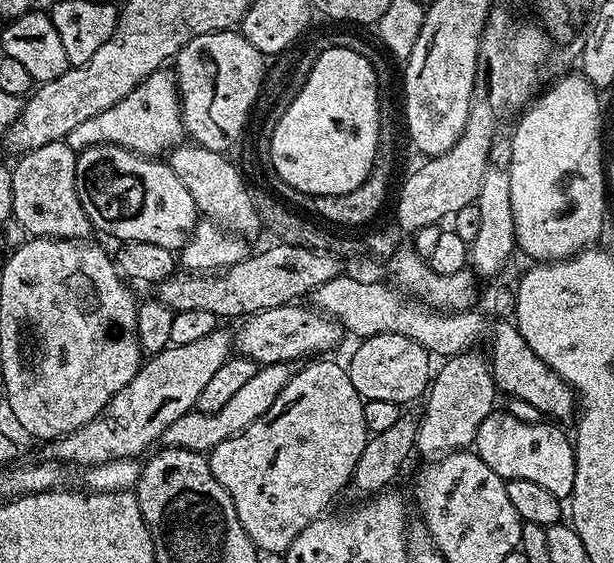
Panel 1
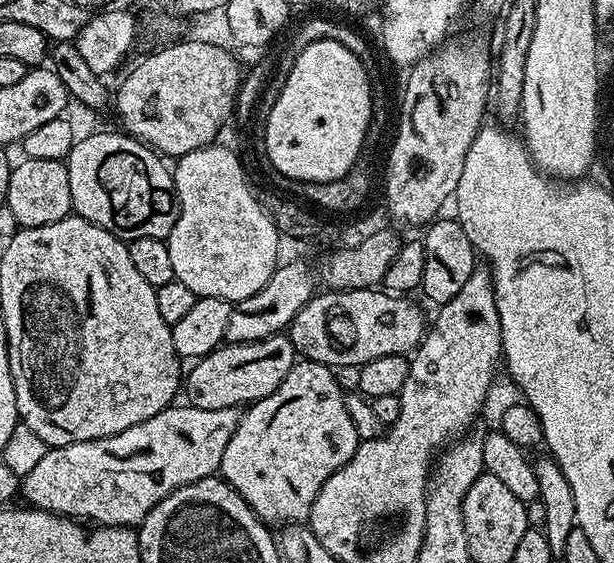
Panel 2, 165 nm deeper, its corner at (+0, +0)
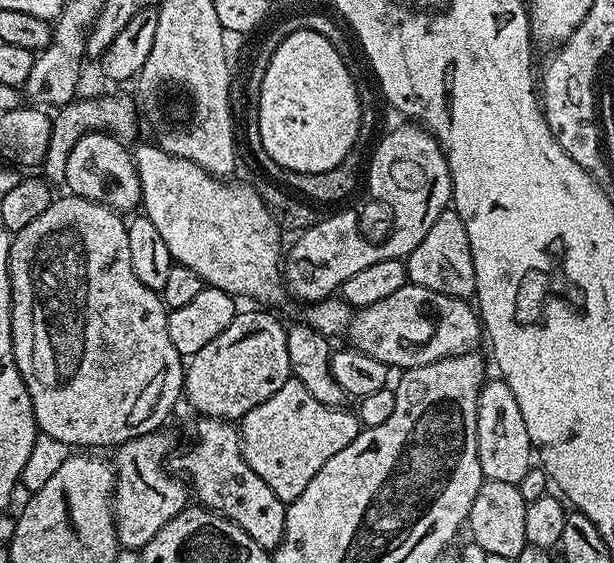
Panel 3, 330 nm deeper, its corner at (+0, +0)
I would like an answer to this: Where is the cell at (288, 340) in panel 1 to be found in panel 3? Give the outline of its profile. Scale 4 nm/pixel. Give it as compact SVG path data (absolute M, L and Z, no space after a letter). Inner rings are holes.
M409 282L394 290L390 298L359 309L347 335L352 336L351 347L362 354L378 358L389 369L403 370L473 351L482 340L482 325L477 309L467 299L438 294L438 290L426 290L426 286Z

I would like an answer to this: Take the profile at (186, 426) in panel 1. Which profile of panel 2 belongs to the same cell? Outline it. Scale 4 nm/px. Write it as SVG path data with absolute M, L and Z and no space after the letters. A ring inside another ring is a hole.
M169 406L163 408L158 414L154 414L154 418L146 418L146 422L138 422L138 426L130 426L113 436L98 438L97 440L87 440L86 442L74 442L65 448L49 448L46 454L42 454L42 458L36 463L34 470L30 470L30 474L23 476L22 496L28 499L25 501L31 507L40 508L44 512L56 512L59 516L70 516L81 522L95 522L100 526L109 524L119 528L135 529L146 518L146 514L150 514L150 510L154 510L154 506L158 506L158 502L162 502L162 498L166 498L166 494L178 490L178 486L186 486L190 482L198 482L202 478L219 473L222 454L226 454L226 442L230 442L230 438L234 438L242 415L240 408L202 410L201 408L191 406L183 406L184 408L176 407Z

